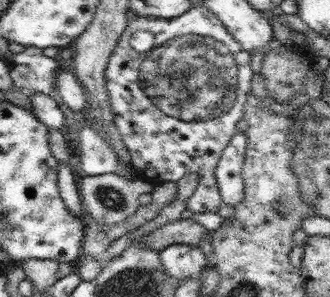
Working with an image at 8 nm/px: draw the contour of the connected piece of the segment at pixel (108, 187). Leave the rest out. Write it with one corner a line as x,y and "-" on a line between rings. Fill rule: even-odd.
115,172
96,176
82,174
79,194
87,221
96,222
96,224
102,224
102,226
120,224
136,212
136,209
140,206
140,195
153,192
154,186
148,181
138,178
134,181
126,181
125,179
124,176
118,176

